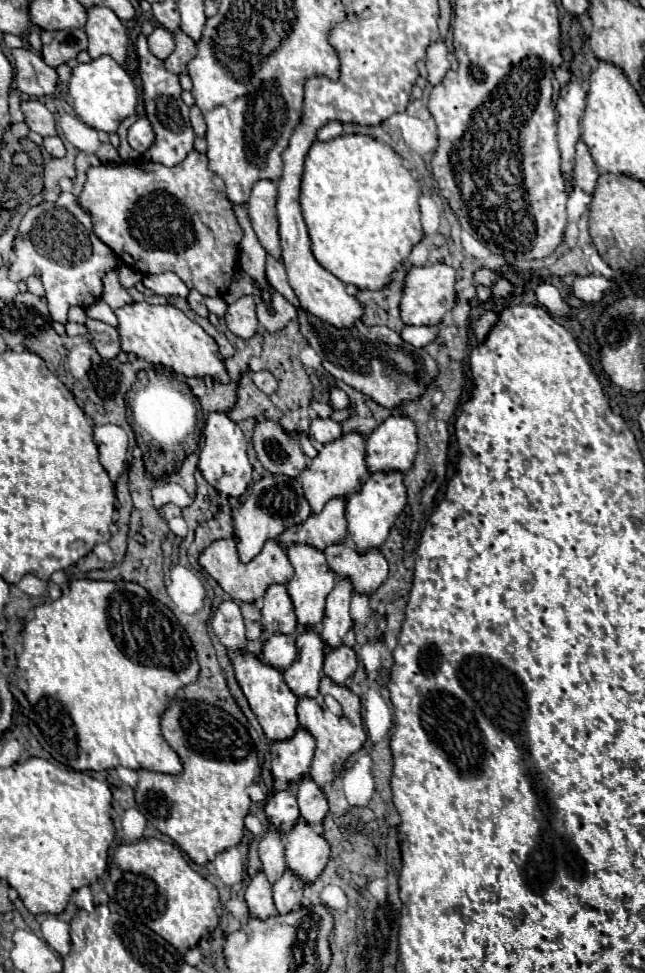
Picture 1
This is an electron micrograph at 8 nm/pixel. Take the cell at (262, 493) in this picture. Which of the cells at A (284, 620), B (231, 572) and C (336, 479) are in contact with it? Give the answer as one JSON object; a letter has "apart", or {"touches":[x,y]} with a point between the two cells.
{"A":"apart","B":{"touches":[255,556]},"C":{"touches":[303,494]}}

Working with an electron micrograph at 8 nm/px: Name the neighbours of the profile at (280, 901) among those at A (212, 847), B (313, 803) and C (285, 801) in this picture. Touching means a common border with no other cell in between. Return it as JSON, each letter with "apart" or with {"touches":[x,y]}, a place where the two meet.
{"A":"apart","B":"apart","C":"apart"}

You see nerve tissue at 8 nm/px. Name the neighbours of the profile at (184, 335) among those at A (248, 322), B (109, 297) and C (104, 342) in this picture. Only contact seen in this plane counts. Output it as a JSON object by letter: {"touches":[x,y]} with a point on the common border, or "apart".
{"A":"apart","B":{"touches":[124,305]},"C":{"touches":[120,338]}}

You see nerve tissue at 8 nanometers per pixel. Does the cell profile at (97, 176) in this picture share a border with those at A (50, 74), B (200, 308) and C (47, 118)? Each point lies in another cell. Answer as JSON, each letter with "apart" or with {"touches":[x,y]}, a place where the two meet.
{"A":"apart","B":{"touches":[198,291]},"C":"apart"}

